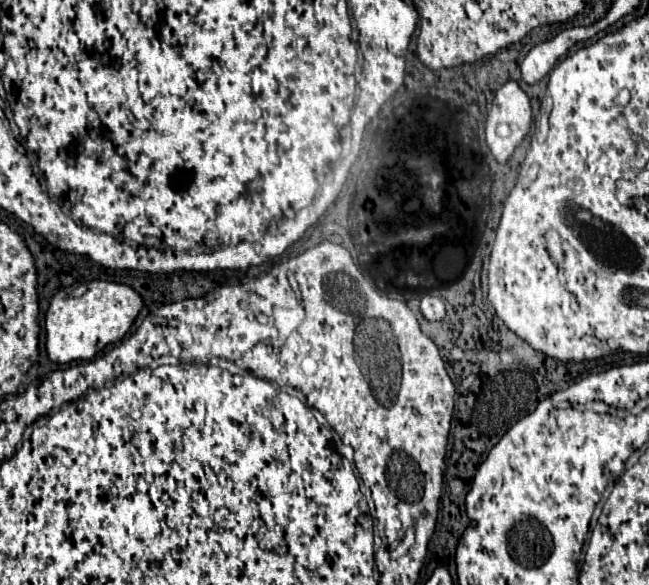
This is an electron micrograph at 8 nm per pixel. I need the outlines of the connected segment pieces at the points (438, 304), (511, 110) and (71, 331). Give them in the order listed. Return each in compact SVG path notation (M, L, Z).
M424 295L422 303L420 303L420 309L422 309L422 315L428 321L440 321L446 312L444 299L438 297L438 295Z
M506 81L498 91L492 101L492 107L486 117L486 143L492 151L492 155L500 161L506 163L514 149L522 143L524 135L530 131L530 121L532 121L532 109L530 109L530 99L526 91L516 83L516 81Z
M90 281L82 295L68 293L60 289L46 313L46 351L48 357L56 363L70 361L88 361L96 357L106 345L120 341L132 327L144 299L138 291L124 283L112 281Z

